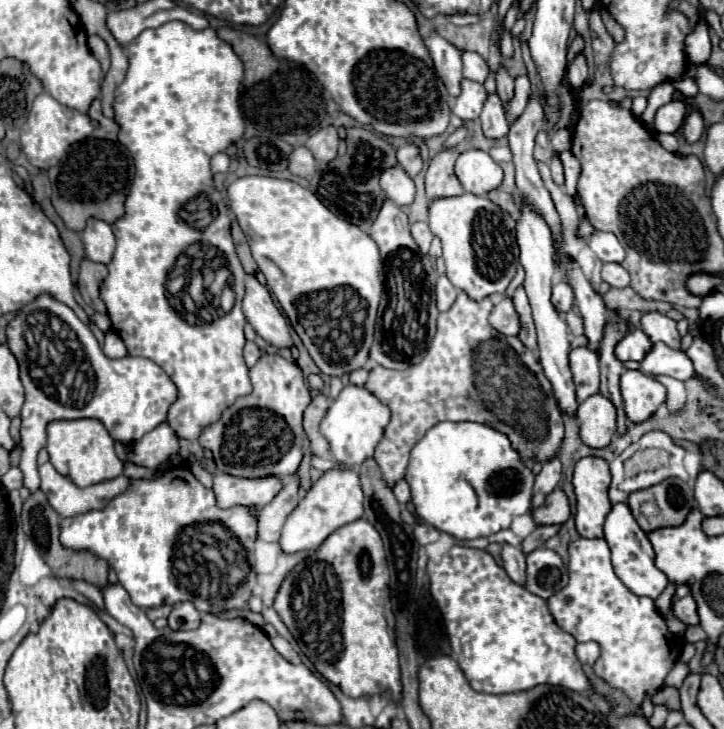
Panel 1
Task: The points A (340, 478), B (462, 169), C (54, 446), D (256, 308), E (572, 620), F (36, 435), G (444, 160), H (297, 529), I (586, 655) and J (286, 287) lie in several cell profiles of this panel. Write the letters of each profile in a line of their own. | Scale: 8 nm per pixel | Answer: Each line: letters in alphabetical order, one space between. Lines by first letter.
A H
B
C
D
E
F
G
I
J

